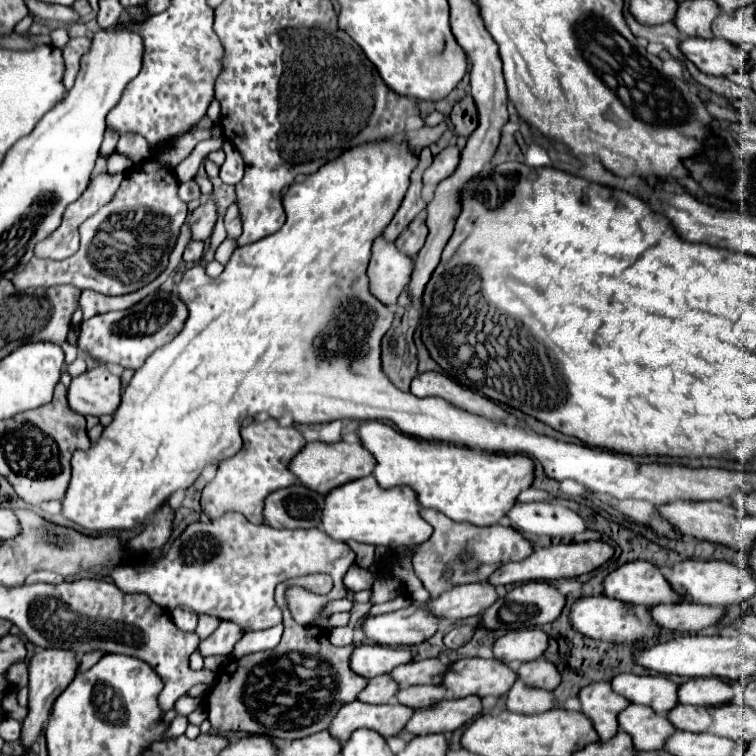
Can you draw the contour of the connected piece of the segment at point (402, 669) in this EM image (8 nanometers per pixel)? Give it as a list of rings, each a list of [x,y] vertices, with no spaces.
[[[420,660],[420,662],[400,664],[388,676],[400,688],[414,684],[436,684],[436,680],[440,680],[440,668],[444,668],[444,664],[438,660]]]

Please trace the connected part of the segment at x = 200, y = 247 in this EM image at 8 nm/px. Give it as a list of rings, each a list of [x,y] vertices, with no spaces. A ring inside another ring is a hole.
[[[190,240],[190,244],[184,250],[184,260],[196,262],[202,258],[202,252],[204,252],[204,242],[202,240]]]

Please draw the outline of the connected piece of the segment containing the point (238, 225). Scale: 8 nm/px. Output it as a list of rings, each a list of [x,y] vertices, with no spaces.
[[[232,204],[232,206],[226,210],[224,226],[226,226],[228,238],[238,238],[238,236],[242,234],[242,218],[240,218],[240,208],[238,208],[238,204]]]

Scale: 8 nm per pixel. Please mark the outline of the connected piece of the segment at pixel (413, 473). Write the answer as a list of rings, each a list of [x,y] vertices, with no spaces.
[[[362,422],[356,430],[362,446],[374,454],[376,466],[374,466],[374,478],[380,488],[394,488],[394,486],[408,486],[416,492],[420,506],[434,508],[454,522],[468,522],[474,526],[492,526],[498,524],[504,512],[512,508],[516,502],[516,496],[532,484],[534,478],[534,464],[528,456],[512,456],[512,454],[492,454],[484,450],[474,450],[468,446],[454,446],[446,442],[428,442],[418,440],[412,436],[406,436],[398,430],[394,430],[388,424],[382,422]]]

